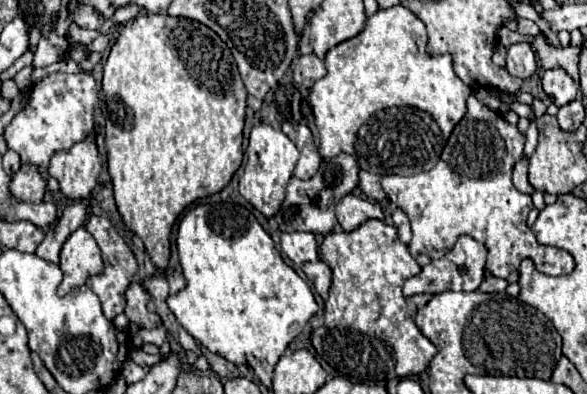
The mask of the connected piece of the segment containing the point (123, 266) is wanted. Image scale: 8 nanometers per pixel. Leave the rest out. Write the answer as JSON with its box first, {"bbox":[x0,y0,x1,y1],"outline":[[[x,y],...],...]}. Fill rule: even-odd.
{"bbox":[86,216,138,320],"outline":[[[90,216],[88,222],[86,222],[86,230],[94,236],[94,240],[98,242],[100,250],[102,250],[102,258],[104,258],[104,274],[100,276],[92,276],[88,278],[86,286],[100,298],[102,302],[102,312],[108,320],[114,320],[118,314],[124,312],[124,306],[126,306],[126,298],[124,298],[124,292],[126,288],[130,286],[130,282],[134,280],[136,272],[138,272],[138,262],[132,254],[132,250],[126,246],[126,242],[118,236],[118,232],[112,228],[110,220],[106,218],[100,218],[100,216]]]}

